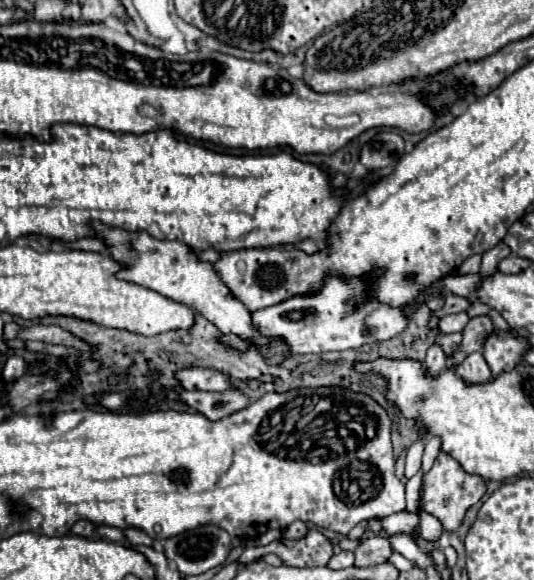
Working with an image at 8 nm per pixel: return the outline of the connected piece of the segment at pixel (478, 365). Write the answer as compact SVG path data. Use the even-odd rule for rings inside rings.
M481 352L469 354L461 364L455 366L455 372L469 384L481 384L481 382L493 380L493 374Z

